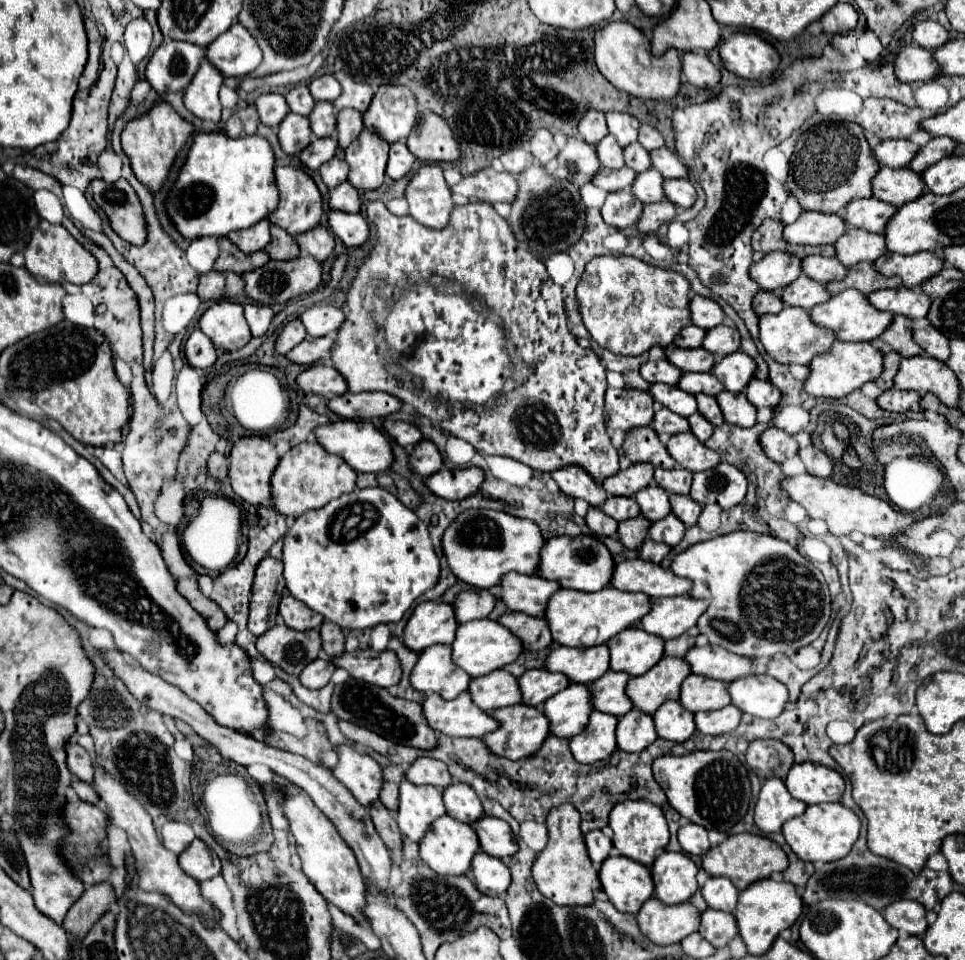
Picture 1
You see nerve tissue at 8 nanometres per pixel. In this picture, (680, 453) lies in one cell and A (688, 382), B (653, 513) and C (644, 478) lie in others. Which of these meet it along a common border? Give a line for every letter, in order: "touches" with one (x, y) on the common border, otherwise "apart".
A: apart
B: apart
C: apart

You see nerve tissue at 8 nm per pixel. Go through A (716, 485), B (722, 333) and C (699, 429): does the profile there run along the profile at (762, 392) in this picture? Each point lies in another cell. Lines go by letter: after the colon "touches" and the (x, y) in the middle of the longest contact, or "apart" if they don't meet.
A: apart
B: apart
C: apart

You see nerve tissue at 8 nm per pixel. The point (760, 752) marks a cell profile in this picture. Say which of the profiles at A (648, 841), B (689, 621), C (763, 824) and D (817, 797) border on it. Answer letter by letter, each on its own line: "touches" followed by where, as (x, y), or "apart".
A: apart
B: apart
C: touches (776, 777)
D: touches (788, 771)

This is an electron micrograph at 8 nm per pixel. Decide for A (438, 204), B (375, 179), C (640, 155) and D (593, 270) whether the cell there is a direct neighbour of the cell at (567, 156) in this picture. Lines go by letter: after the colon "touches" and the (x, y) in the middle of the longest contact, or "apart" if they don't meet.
A: apart
B: apart
C: apart
D: apart

